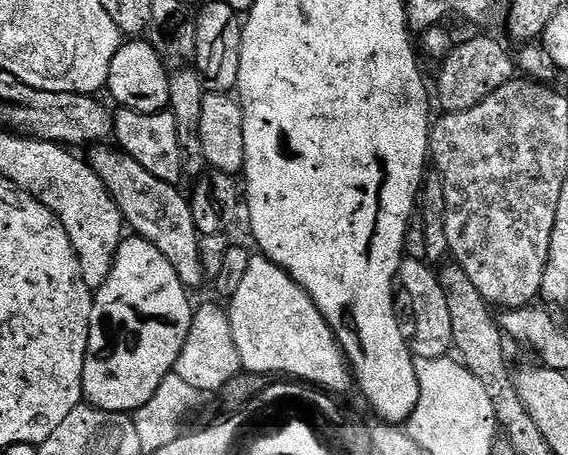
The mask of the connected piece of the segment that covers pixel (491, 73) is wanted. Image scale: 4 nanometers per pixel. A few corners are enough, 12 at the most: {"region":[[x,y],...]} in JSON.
{"region":[[494,37],[460,40],[440,61],[436,105],[468,111],[515,80]]}

